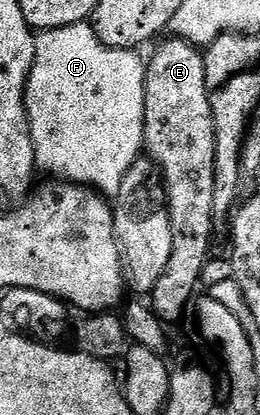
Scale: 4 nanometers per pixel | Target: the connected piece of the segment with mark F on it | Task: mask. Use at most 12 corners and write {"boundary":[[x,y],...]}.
{"boundary":[[36,33],[36,164],[116,195],[144,149],[145,58]]}

